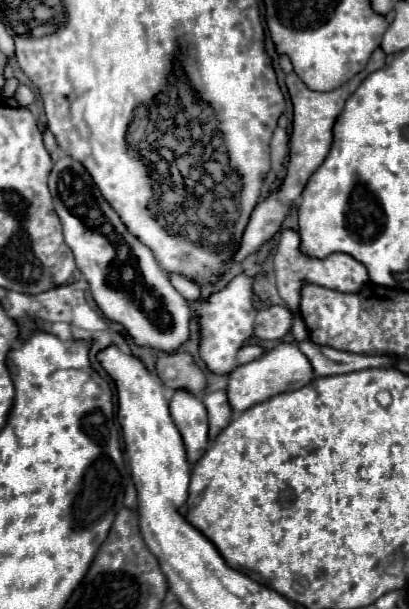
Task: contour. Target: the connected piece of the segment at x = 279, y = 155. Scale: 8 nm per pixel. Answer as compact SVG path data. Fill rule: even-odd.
M277 127L273 133L273 141L271 141L271 165L273 165L273 171L277 173L277 187L283 183L287 175L287 169L285 169L287 149L289 149L289 135L285 129Z

